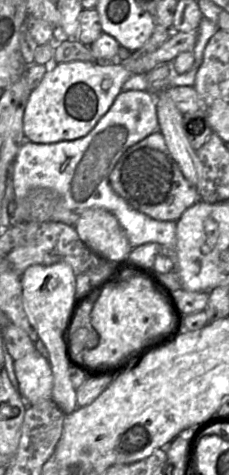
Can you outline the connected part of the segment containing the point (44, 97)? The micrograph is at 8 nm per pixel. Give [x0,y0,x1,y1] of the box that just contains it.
[23,30,197,144]

